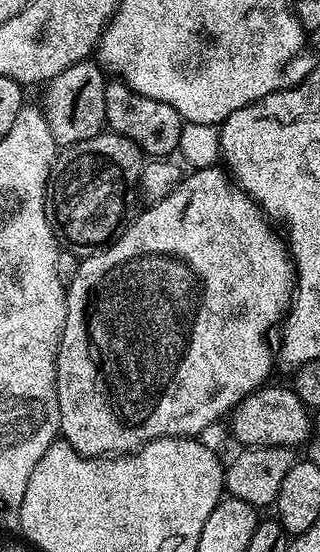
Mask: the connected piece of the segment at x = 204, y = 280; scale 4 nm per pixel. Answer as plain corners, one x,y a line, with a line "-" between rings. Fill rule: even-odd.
219,166
201,167
193,170
191,173
185,174
181,178
179,185
171,191
162,201
145,206
144,212
133,221
129,222
105,246
103,249
97,250
87,259
81,258
80,268
74,277
74,281
67,284
66,294
68,297
68,308
66,309
66,325
62,333
62,341
58,349
58,357
56,358
56,392
58,393
58,413
60,414
60,435
63,442
69,443
79,455
90,455
93,457
112,457
117,453
131,453
144,446
151,439
165,439
166,437
200,437
203,431
207,429
211,423
216,423
220,418
227,416
244,398
255,391
257,387
265,386
269,382
268,374
272,371
272,355
274,359
274,347
268,344
268,334
272,330
281,326
282,320
285,318
286,312
289,310
290,304
294,298
294,264
290,254
290,248
280,235
271,227
269,220
266,218
265,211
260,207
256,200
251,199
245,191
240,188
240,184
235,182
227,170
221,169

